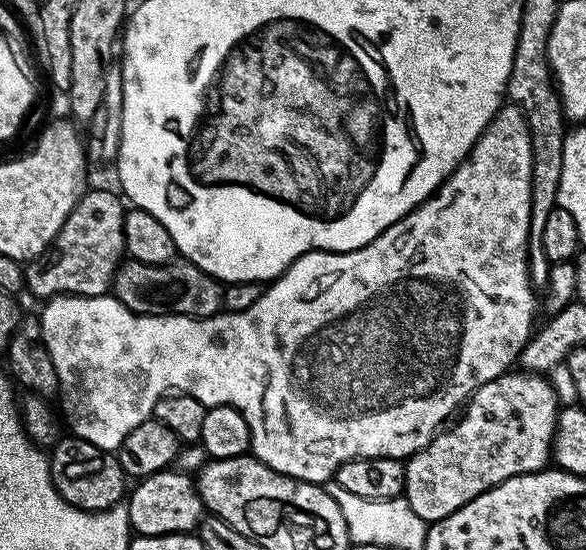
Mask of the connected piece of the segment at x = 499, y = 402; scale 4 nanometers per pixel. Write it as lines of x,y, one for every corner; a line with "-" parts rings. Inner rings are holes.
529,372
514,373
501,374
474,391
461,411
462,419
451,430
443,429
435,433
433,440
423,450
405,459
404,497
412,512
416,512
416,516
428,524
452,516
452,512
464,508
464,504
476,500
476,496
488,492
512,476
535,474
538,470
547,469
552,458
554,430
558,426
560,403
557,393
549,377

